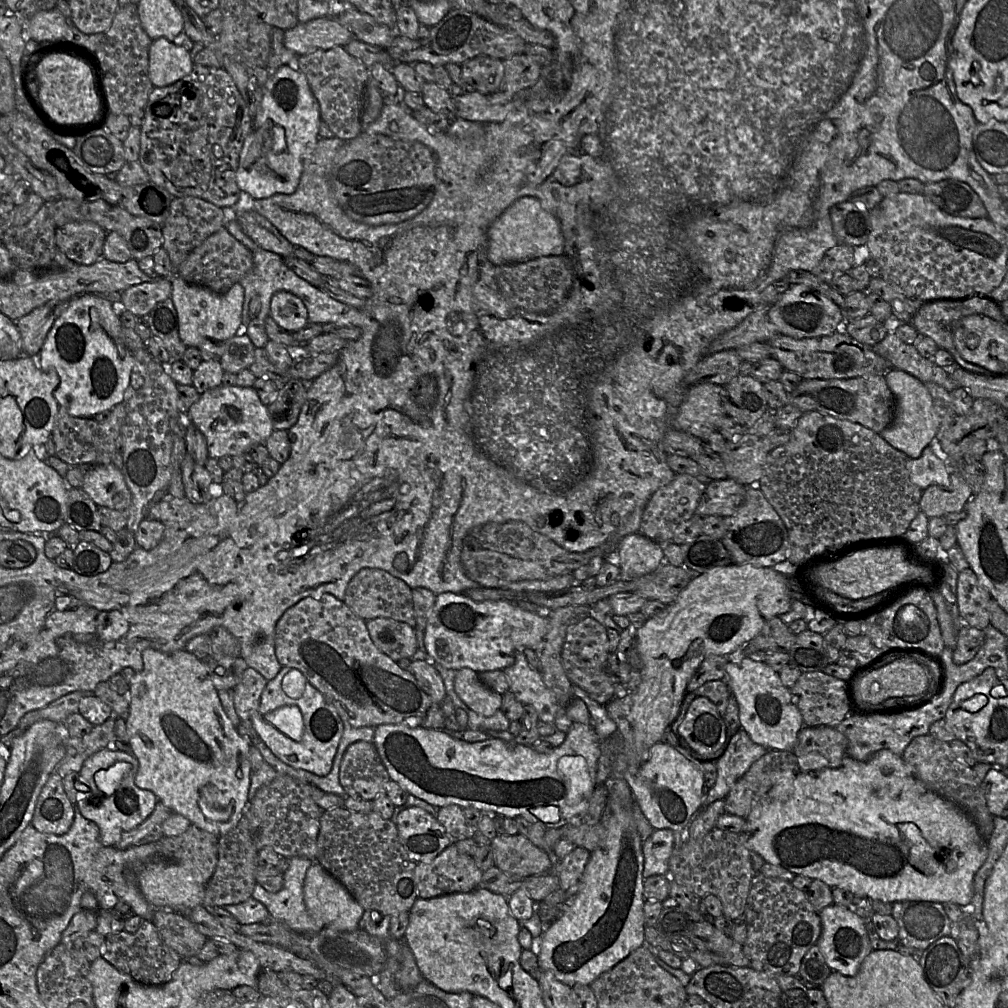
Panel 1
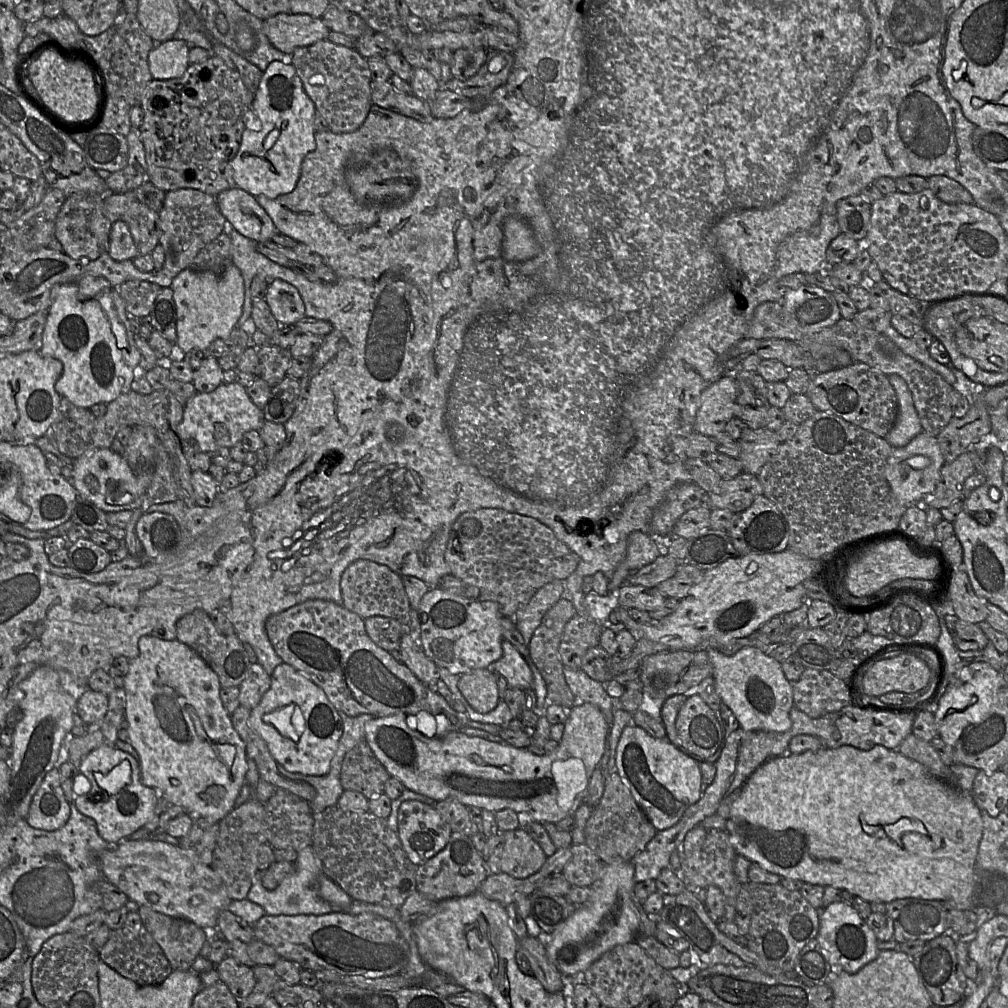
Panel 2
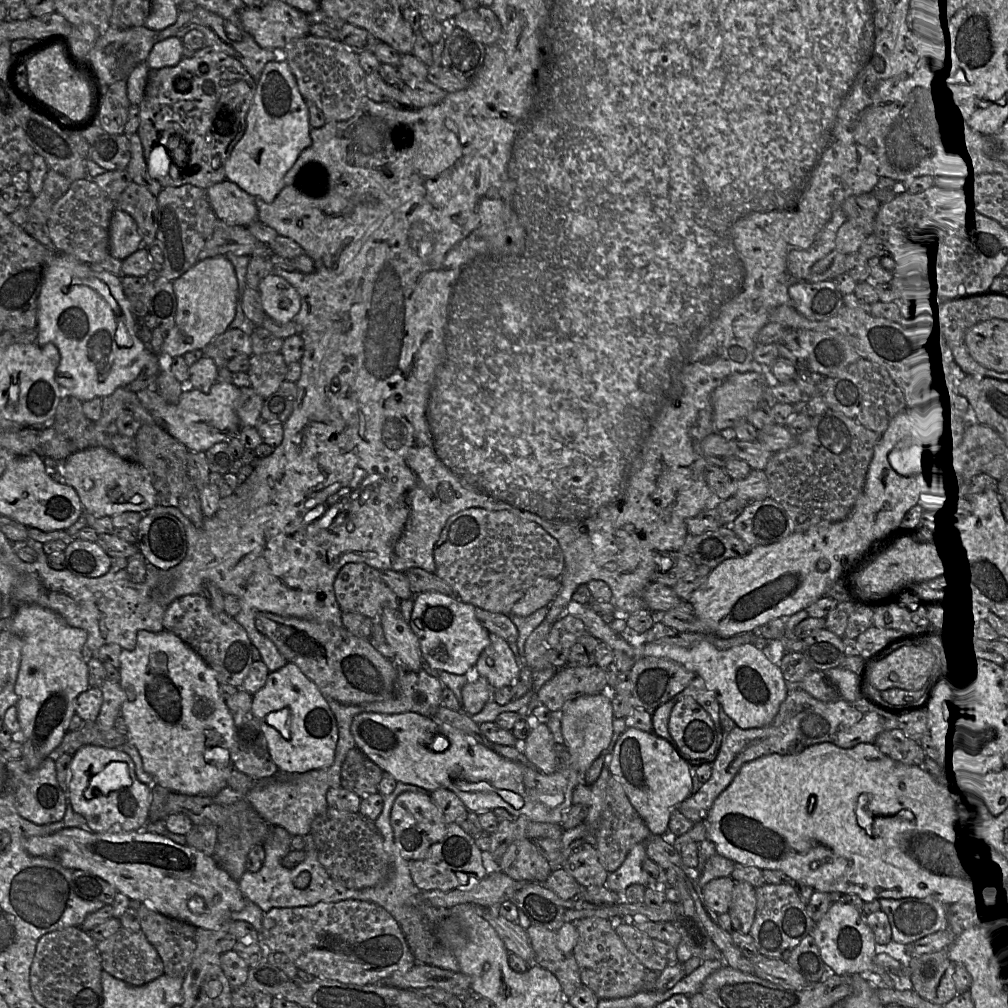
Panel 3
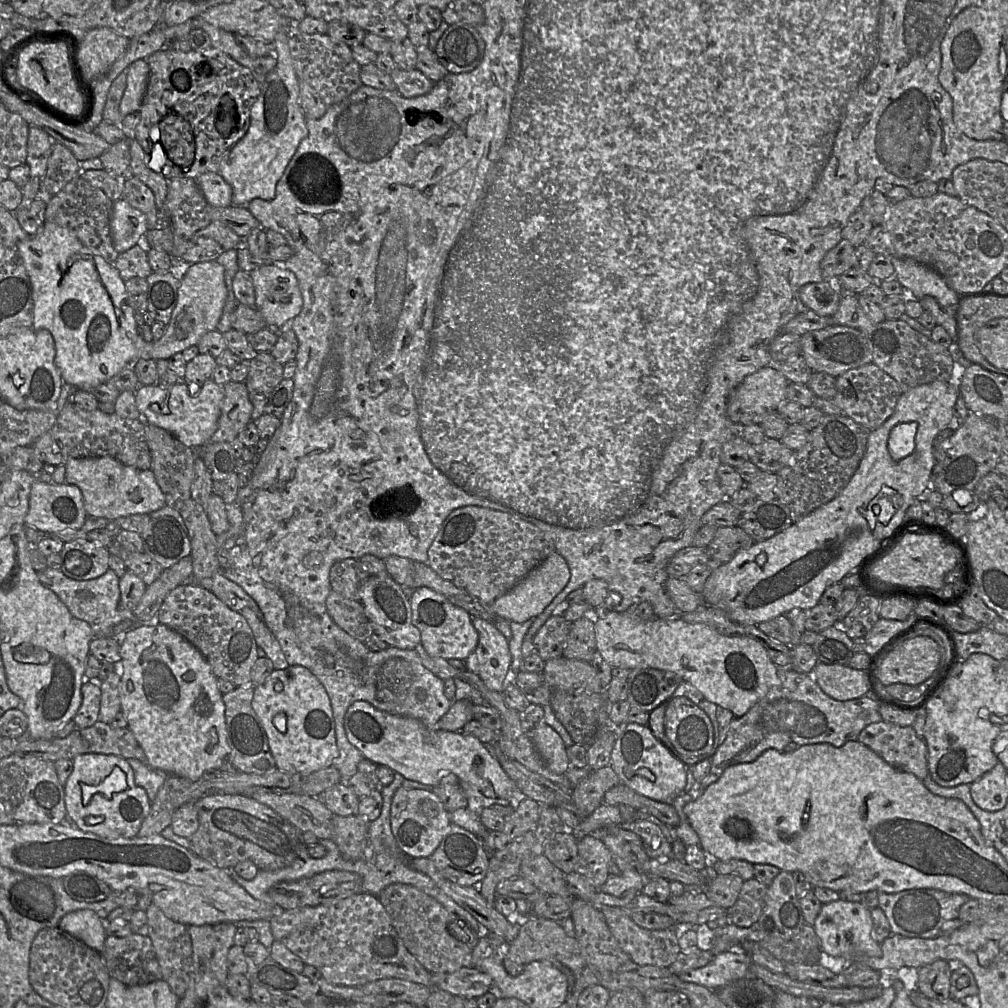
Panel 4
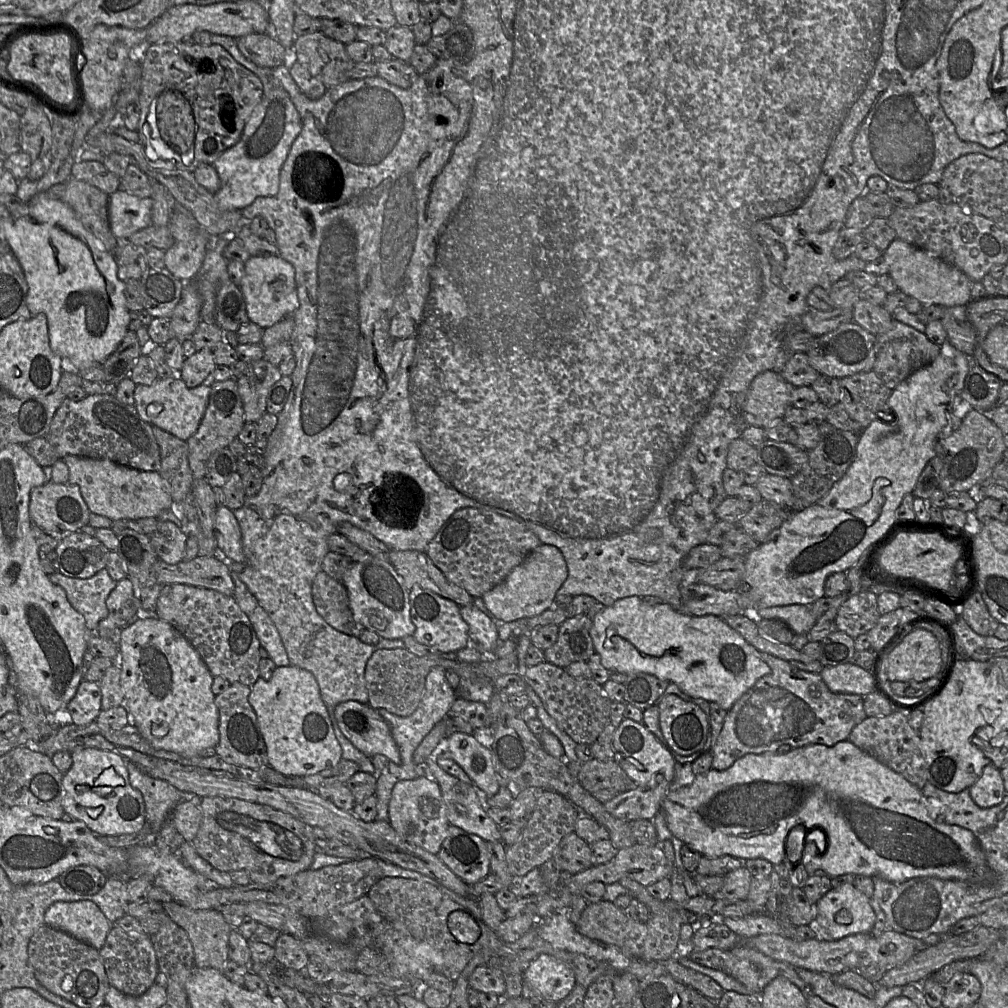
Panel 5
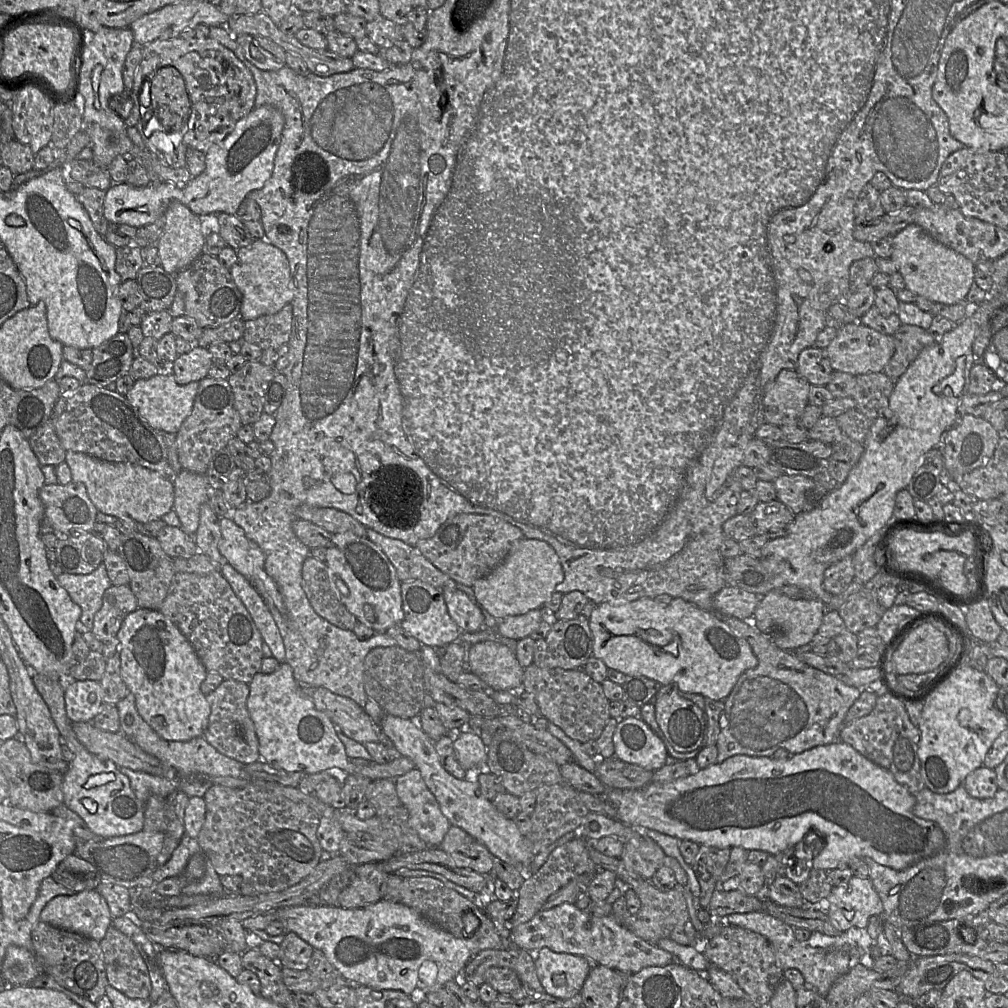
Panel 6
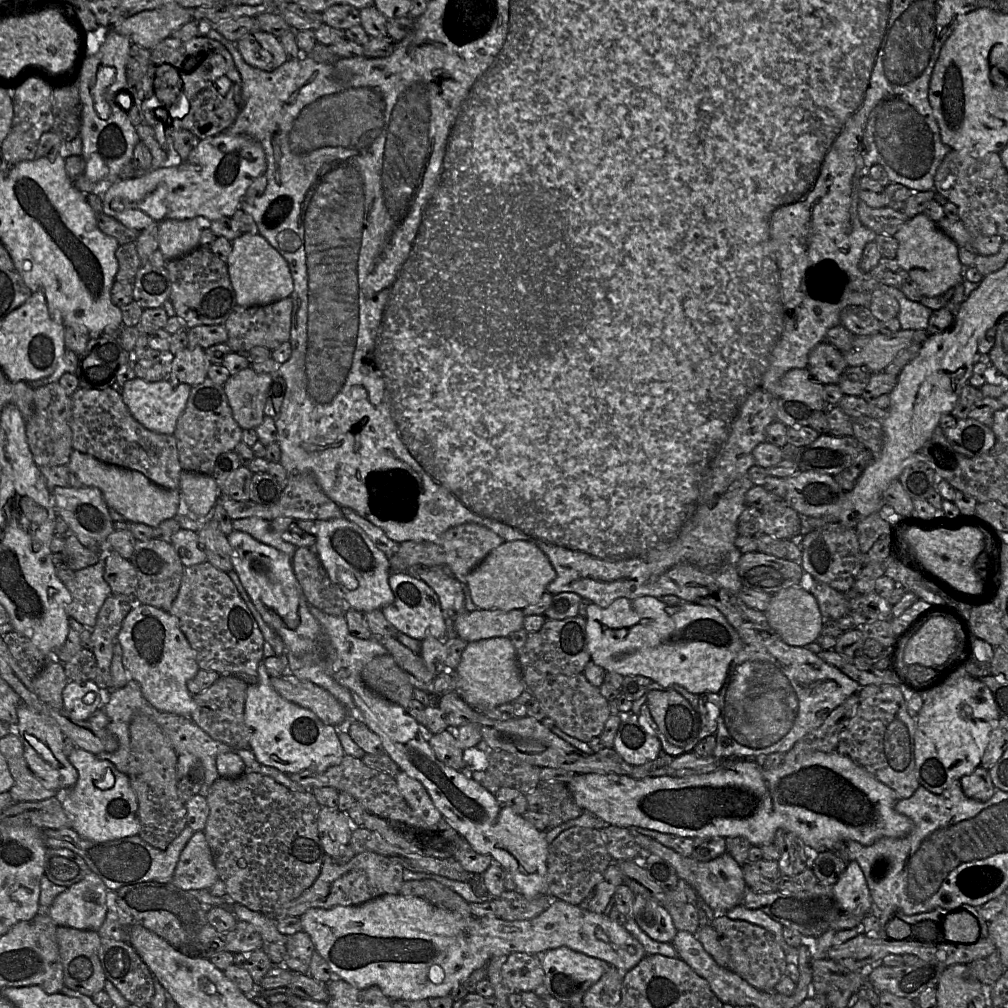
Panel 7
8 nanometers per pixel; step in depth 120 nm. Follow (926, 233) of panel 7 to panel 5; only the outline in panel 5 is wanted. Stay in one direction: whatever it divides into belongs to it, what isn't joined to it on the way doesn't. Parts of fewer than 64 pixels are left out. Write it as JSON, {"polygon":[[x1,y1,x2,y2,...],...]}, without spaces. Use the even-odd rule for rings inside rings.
{"polygon":[[899,238,894,239,883,252,889,267,889,275,899,290,915,298,922,305,933,304,943,307,966,306,971,301,972,281,957,267,941,258,915,247]]}

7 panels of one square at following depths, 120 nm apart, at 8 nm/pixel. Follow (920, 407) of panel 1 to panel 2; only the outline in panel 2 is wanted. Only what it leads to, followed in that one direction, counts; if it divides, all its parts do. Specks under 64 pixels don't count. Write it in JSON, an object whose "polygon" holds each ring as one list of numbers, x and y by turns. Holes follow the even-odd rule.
{"polygon":[[890,374,887,377,896,393,898,412,894,425,885,439,893,448,904,447,921,433,923,428,905,380,897,374]]}

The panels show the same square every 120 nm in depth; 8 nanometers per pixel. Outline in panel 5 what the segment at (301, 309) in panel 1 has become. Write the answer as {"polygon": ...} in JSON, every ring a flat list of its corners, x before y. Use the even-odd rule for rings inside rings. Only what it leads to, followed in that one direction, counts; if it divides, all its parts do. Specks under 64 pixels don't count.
{"polygon":[[254,255,245,263,245,275,240,282,249,320,266,329,287,316,293,316,299,307,293,266,279,255]]}

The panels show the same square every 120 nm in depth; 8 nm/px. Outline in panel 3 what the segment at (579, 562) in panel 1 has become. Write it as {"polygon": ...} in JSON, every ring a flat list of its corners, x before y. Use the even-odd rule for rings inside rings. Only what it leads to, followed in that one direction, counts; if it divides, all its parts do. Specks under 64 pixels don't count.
{"polygon":[[469,508,451,516,435,544,435,574,444,580,463,602,490,612,509,615,517,603,540,578,558,579,565,567,557,540,538,524,523,520,508,511]]}

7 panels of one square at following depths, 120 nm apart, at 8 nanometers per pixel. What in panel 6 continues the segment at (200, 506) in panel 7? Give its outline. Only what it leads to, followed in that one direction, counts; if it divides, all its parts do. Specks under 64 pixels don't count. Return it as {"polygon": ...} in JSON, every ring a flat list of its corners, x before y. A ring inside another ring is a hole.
{"polygon":[[181,470,173,480,174,504,185,533,194,537,200,520,200,506,209,501,211,486,204,474]]}

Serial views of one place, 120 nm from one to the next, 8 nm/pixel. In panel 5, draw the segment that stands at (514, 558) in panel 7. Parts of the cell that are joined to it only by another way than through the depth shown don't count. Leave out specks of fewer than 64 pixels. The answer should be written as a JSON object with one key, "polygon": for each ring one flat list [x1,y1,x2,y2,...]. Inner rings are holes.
{"polygon":[[540,544,507,577,481,598,485,607,499,620,512,622,538,616,553,607,557,591,568,577,567,563,560,550]]}

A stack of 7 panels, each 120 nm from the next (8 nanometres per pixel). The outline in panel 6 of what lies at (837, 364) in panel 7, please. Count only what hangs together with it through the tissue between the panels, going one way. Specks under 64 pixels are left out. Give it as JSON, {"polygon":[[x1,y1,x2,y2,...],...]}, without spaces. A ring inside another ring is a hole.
{"polygon":[[815,346,808,347,800,353,795,370,815,386,826,386,833,372,825,349]]}

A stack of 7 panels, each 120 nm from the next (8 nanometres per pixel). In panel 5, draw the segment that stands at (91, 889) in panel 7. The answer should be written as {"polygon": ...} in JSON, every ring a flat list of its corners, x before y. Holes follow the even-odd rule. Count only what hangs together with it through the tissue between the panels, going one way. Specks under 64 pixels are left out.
{"polygon":[[90,900,53,903,45,912,45,925,59,929,100,950,112,924]]}

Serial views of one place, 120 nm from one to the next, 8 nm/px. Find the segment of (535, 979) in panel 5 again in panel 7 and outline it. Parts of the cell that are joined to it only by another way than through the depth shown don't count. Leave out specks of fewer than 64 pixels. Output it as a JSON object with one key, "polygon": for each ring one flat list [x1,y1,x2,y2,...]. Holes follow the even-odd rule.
{"polygon":[[565,946,543,953,541,965,544,971,542,993,553,996,560,1001,573,1003,582,1003,585,992,611,967,604,960,587,956]]}

